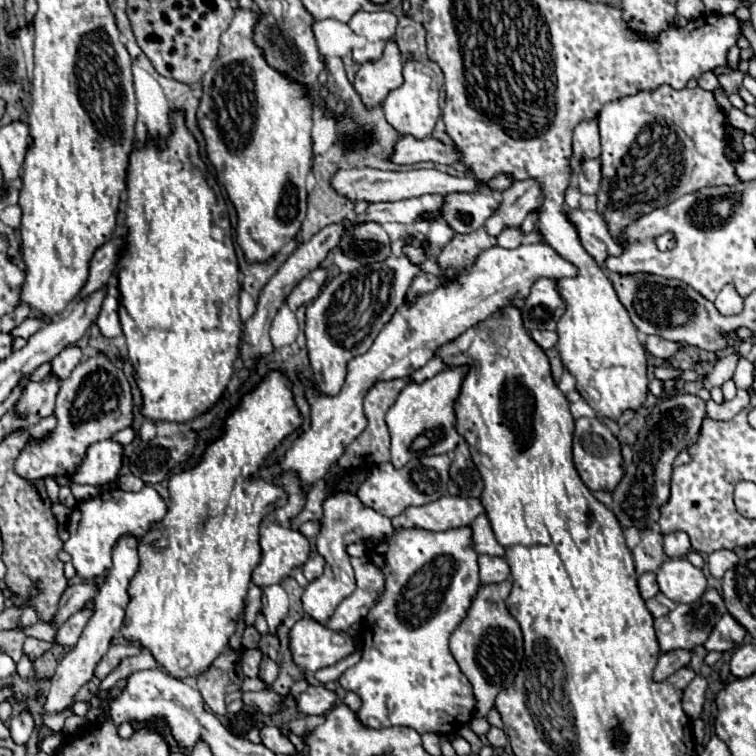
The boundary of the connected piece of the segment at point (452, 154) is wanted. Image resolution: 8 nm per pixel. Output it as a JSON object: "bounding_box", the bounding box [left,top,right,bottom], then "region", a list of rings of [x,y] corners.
{"bounding_box":[390,135,460,165],"region":[[[404,135],[398,139],[394,153],[390,155],[390,161],[398,163],[398,165],[412,165],[418,161],[450,165],[458,159],[460,159],[460,155],[456,153],[456,149],[440,143],[438,139],[428,137],[424,141],[416,141],[414,137],[404,137]]]}

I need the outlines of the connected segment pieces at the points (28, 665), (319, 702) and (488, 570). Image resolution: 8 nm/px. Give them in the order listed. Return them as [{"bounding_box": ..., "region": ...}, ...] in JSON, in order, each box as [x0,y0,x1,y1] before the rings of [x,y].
[{"bounding_box":[16,655,36,679],"region":[[[24,655],[22,657],[22,661],[16,665],[16,673],[22,677],[22,679],[30,679],[30,677],[36,677],[36,673],[34,673],[34,665],[32,665],[32,661]]]},{"bounding_box":[298,685,336,715],"region":[[[308,685],[308,689],[298,695],[298,711],[304,715],[324,715],[334,707],[336,699],[336,691],[324,685]]]},{"bounding_box":[478,555,510,585],"region":[[[480,555],[478,565],[480,565],[480,583],[482,585],[500,583],[500,581],[506,581],[510,577],[510,567],[502,557]]]}]

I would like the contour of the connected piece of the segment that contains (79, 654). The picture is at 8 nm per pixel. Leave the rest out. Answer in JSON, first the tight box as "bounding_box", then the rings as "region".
{"bounding_box":[44,537,138,715],"region":[[[122,537],[116,543],[116,549],[112,553],[112,569],[108,571],[104,583],[100,585],[100,591],[94,599],[94,615],[90,617],[88,625],[84,627],[82,637],[78,639],[78,643],[72,647],[72,651],[58,663],[54,677],[50,679],[50,691],[44,699],[44,711],[50,715],[58,715],[64,713],[66,709],[70,709],[72,699],[76,697],[76,693],[80,691],[82,685],[86,685],[92,677],[94,677],[94,667],[96,663],[102,659],[102,655],[108,651],[110,647],[110,639],[118,633],[118,629],[122,627],[122,619],[124,619],[124,611],[128,605],[128,581],[134,577],[136,569],[138,569],[138,539],[136,537]]]}

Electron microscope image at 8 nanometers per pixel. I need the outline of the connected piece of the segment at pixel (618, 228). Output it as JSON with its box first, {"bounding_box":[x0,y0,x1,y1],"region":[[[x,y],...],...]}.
{"bounding_box":[598,85,740,245],"region":[[[662,85],[652,93],[636,93],[636,97],[624,97],[610,101],[598,113],[600,141],[602,141],[602,187],[598,191],[598,213],[604,217],[610,235],[620,243],[628,245],[624,239],[624,229],[658,209],[660,205],[668,205],[682,195],[696,193],[704,187],[718,185],[738,185],[740,177],[732,161],[726,157],[728,133],[726,133],[726,117],[720,111],[714,95],[700,87],[696,89],[672,89]]]}

